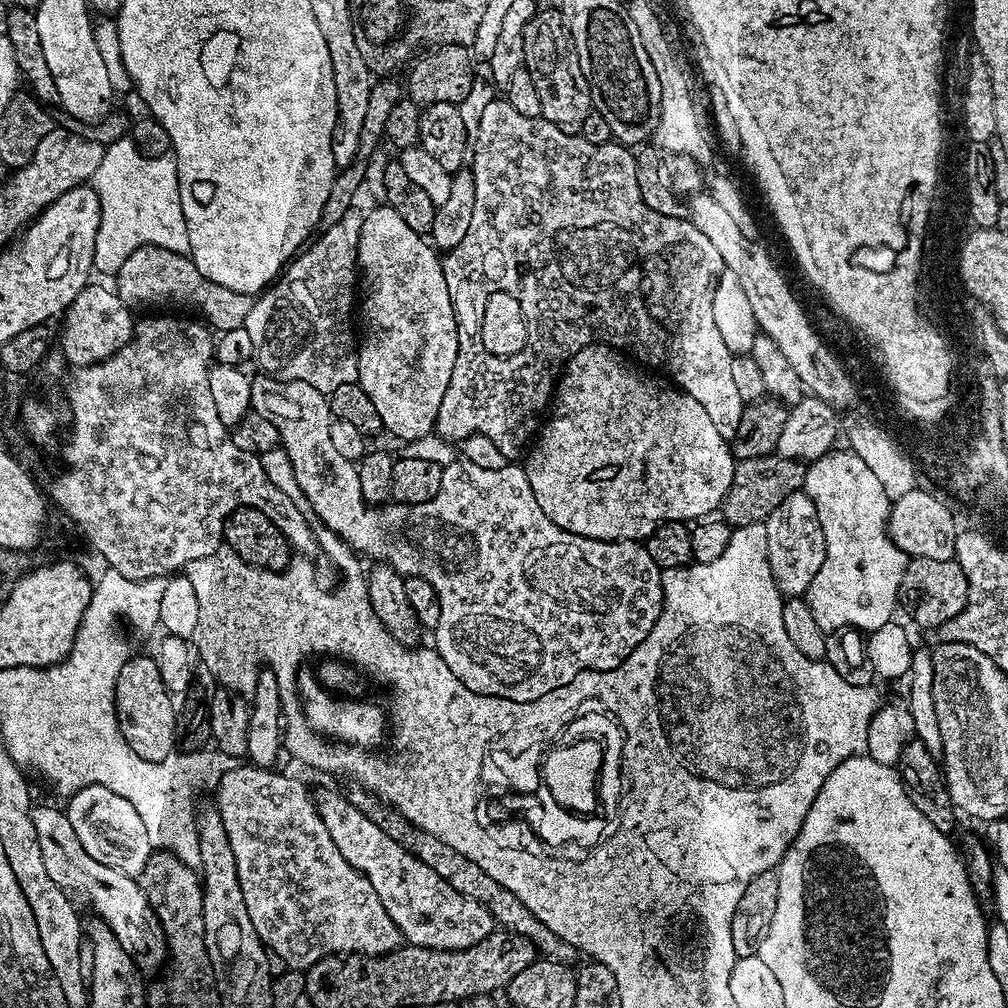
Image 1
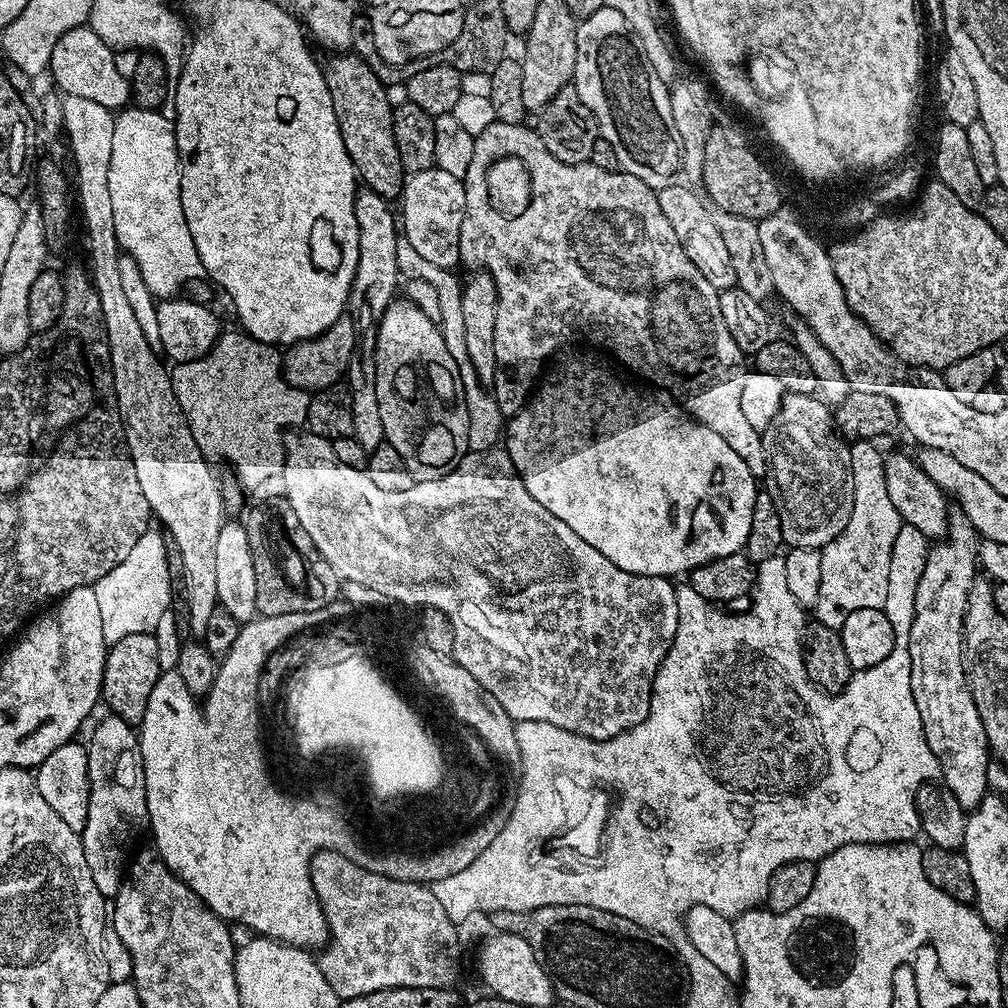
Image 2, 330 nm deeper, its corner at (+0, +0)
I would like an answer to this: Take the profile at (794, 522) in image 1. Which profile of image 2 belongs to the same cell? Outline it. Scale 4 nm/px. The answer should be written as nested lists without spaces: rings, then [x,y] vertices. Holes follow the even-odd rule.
[[[788,392],[762,435],[766,458],[762,484],[778,510],[784,544],[789,549],[824,549],[842,534],[854,506],[852,449],[834,427],[833,409],[815,395]]]

